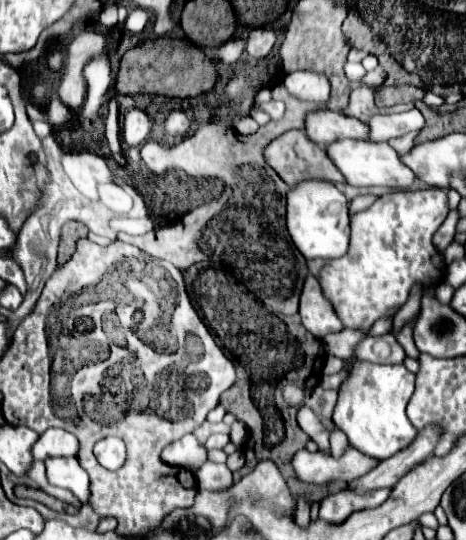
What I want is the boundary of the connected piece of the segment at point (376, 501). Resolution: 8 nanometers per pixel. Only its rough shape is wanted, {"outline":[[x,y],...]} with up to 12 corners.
{"outline":[[391,490],[329,494],[319,516],[339,524],[351,512],[379,506]]}

